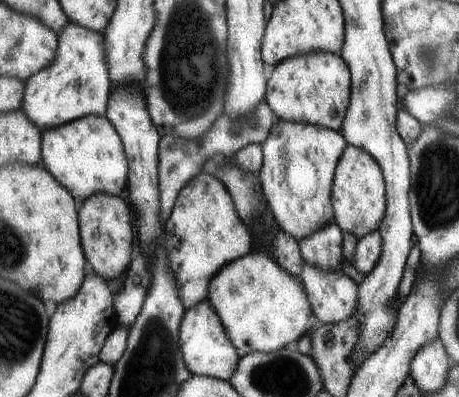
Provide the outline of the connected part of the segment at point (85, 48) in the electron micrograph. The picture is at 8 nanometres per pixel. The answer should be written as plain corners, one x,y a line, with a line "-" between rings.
68,22
56,35
55,60
27,80
20,108
41,132
87,115
105,114
111,90
103,33

